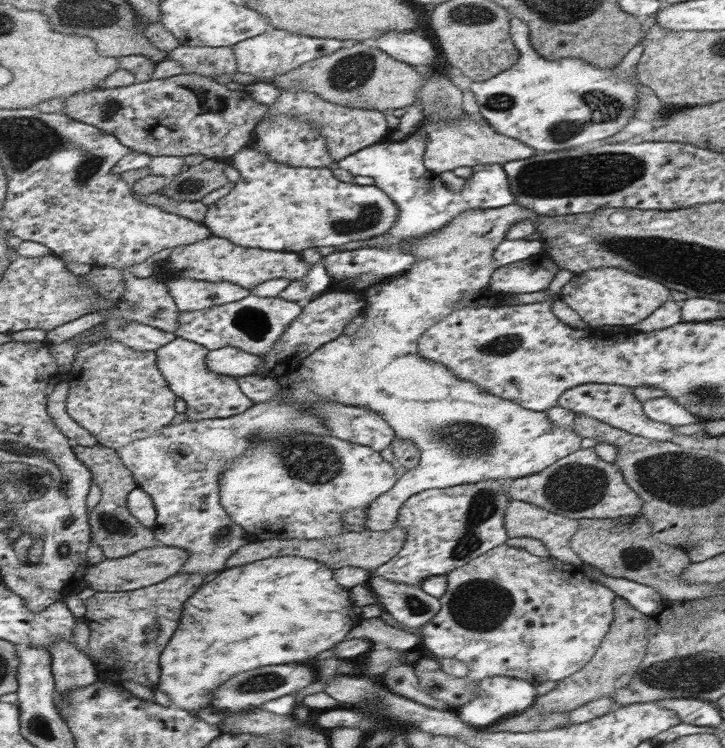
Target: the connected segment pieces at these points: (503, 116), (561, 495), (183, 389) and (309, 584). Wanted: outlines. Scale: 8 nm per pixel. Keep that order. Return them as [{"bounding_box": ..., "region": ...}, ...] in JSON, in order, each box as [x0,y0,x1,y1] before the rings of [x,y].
[{"bounding_box":[446,18,644,152],"region":[[[511,18],[510,36],[519,52],[519,58],[506,72],[500,72],[497,76],[492,76],[483,82],[474,82],[463,75],[461,69],[452,65],[446,68],[447,76],[450,77],[452,83],[460,87],[462,91],[472,91],[476,94],[480,114],[495,131],[498,131],[498,134],[525,142],[538,152],[556,152],[589,146],[594,144],[594,140],[604,140],[620,132],[631,121],[632,116],[635,116],[640,84],[636,74],[641,58],[644,56],[644,48],[640,43],[639,46],[630,50],[617,66],[603,69],[582,59],[562,58],[562,60],[553,62],[543,59],[531,46],[528,24],[521,19]]]},{"bounding_box":[509,447,645,519],"region":[[[594,447],[589,449],[581,448],[574,451],[568,457],[561,458],[560,461],[556,461],[553,465],[550,465],[548,469],[544,469],[529,477],[512,479],[509,494],[513,500],[529,502],[548,510],[548,512],[571,519],[610,519],[614,517],[634,516],[640,514],[642,506],[645,505],[645,502],[641,499],[641,495],[629,486],[621,467],[615,463],[606,462],[605,459],[600,457]]]},{"bounding_box":[158,337,254,421],"region":[[[178,337],[163,346],[158,353],[158,365],[179,398],[185,399],[188,409],[186,420],[204,421],[209,418],[233,417],[253,408],[254,400],[246,394],[238,377],[214,372],[210,369],[208,356],[210,349],[190,339]]]},{"bounding_box":[158,556,362,711],"region":[[[282,556],[254,562],[250,565],[243,565],[232,569],[226,569],[214,580],[210,581],[206,586],[202,587],[201,590],[194,594],[191,600],[188,600],[186,604],[186,614],[182,617],[182,626],[180,630],[174,635],[174,640],[166,646],[166,650],[162,651],[160,655],[160,664],[162,664],[162,677],[158,688],[162,689],[162,692],[166,692],[172,702],[176,704],[180,709],[186,709],[189,711],[200,710],[200,708],[208,708],[213,705],[214,692],[226,684],[229,680],[240,674],[251,672],[254,668],[262,668],[262,666],[270,666],[270,664],[288,664],[288,662],[301,663],[306,658],[314,658],[316,654],[324,652],[324,650],[330,650],[334,648],[339,642],[346,642],[350,630],[358,626],[362,621],[360,615],[354,612],[354,605],[350,602],[349,590],[341,585],[334,576],[334,571],[325,566],[324,563],[294,556]]]}]

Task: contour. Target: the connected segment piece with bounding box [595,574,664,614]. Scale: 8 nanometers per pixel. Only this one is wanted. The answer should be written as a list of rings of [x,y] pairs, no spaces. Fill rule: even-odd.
[[[595,574],[596,581],[608,586],[617,596],[626,599],[634,609],[642,614],[650,614],[658,611],[658,604],[664,600],[664,596],[660,595],[656,590],[652,590],[650,586],[638,584],[625,578],[611,578],[608,585],[608,577],[603,574]]]

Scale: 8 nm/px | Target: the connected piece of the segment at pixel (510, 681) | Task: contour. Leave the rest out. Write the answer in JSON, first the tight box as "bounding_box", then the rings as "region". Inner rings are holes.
{"bounding_box":[455,675,537,728],"region":[[[505,675],[483,678],[478,685],[478,693],[468,703],[455,708],[462,721],[476,728],[485,728],[489,725],[504,721],[507,717],[521,713],[533,705],[537,694],[536,684],[526,679],[509,678]]]}

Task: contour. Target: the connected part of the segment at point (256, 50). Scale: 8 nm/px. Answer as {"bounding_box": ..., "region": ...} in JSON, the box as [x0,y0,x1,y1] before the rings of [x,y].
{"bounding_box":[233,28,351,79],"region":[[[273,28],[268,32],[248,38],[233,46],[239,61],[240,73],[254,75],[260,79],[270,79],[291,73],[308,62],[329,56],[336,50],[350,47],[351,42],[338,39],[312,38],[310,36],[292,34],[282,29]]]}

